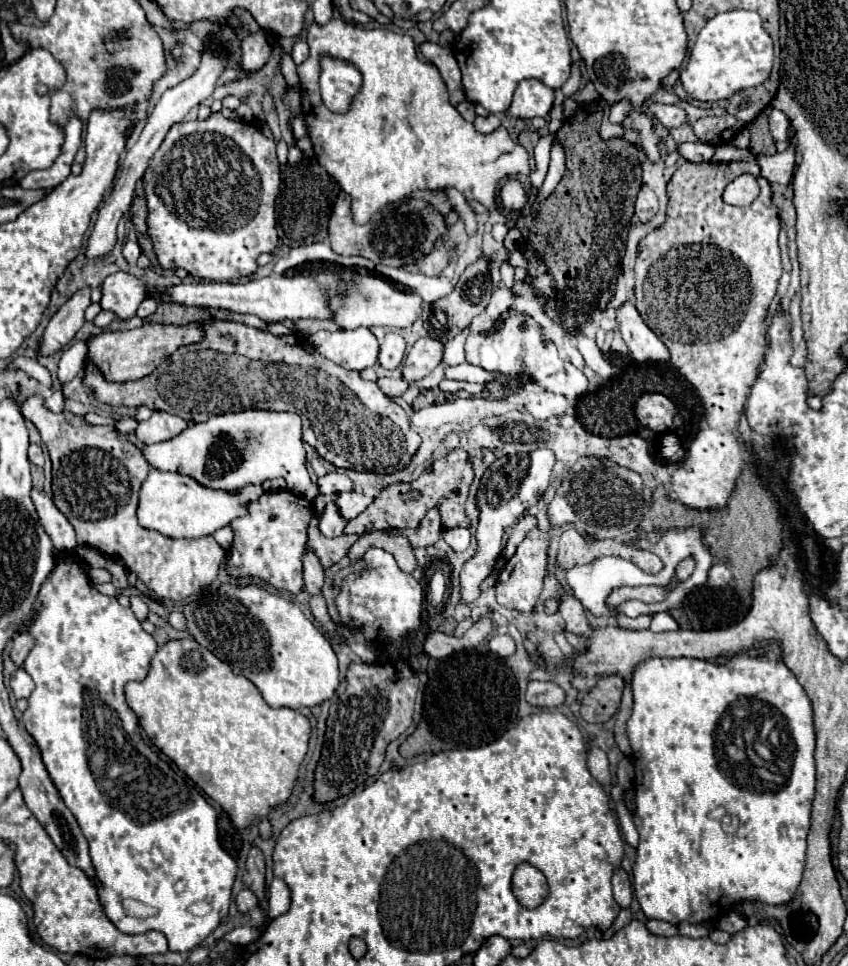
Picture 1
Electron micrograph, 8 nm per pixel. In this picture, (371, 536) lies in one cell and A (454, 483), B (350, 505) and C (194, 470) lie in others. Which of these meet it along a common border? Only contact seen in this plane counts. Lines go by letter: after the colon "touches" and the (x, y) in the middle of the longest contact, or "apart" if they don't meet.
A: touches (375, 529)
B: apart
C: apart

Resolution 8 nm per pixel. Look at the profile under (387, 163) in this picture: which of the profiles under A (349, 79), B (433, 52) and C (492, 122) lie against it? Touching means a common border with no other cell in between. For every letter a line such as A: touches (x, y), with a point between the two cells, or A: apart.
A: touches (319, 82)
B: touches (440, 75)
C: touches (484, 133)

